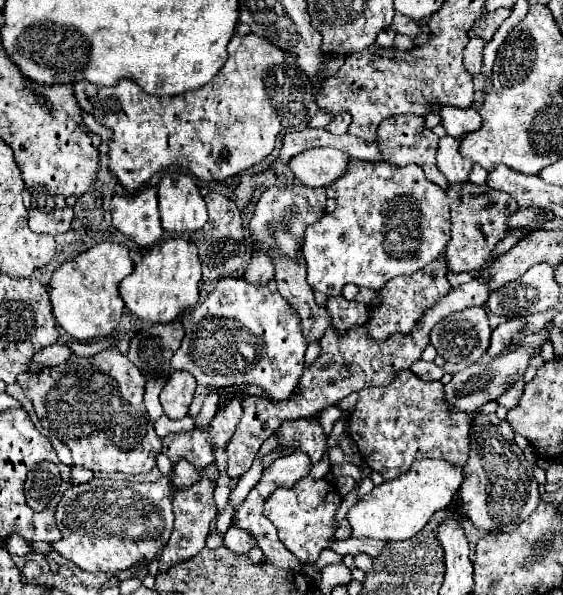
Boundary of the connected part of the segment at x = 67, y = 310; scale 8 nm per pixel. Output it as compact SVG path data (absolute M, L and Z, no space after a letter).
M99 243L79 257L63 263L51 277L49 297L57 323L77 341L97 341L109 337L123 315L123 299L117 285L133 271L129 249L117 243Z

